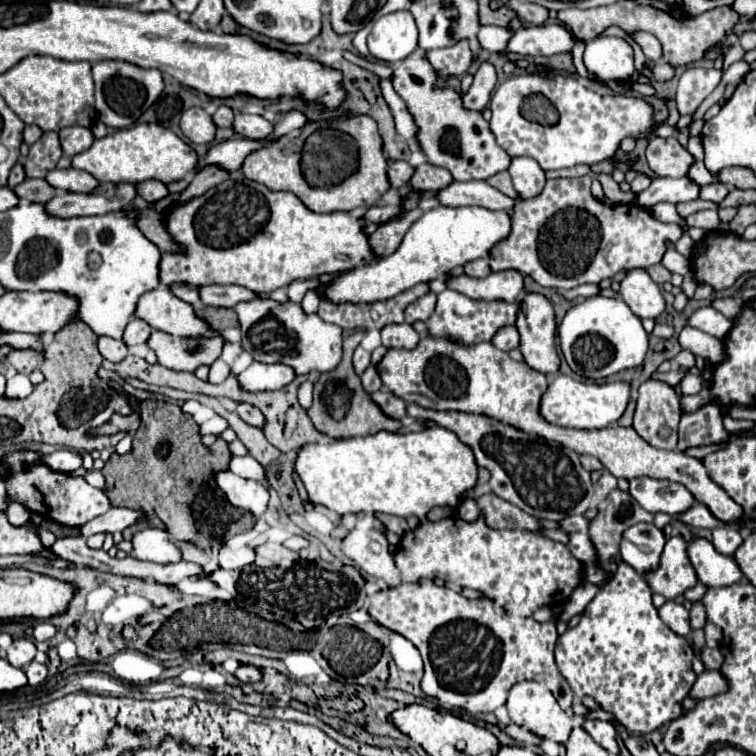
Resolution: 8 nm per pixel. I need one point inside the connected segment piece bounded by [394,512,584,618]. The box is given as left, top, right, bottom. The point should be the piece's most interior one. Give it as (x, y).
(470, 554)

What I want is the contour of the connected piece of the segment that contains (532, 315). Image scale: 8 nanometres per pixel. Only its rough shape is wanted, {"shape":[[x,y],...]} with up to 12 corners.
{"shape":[[526,294],[516,328],[524,362],[560,368],[556,320],[542,294]]}

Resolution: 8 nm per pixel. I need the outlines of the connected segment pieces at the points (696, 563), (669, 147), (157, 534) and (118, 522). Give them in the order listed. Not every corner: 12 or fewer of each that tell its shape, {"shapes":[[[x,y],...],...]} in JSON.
{"shapes":[[[692,536],[688,558],[698,580],[730,586],[742,578],[732,556]],[[676,136],[652,138],[646,160],[656,176],[686,176],[694,156]],[[166,530],[134,534],[134,556],[158,564],[182,560]],[[110,508],[82,526],[82,536],[122,532],[146,520],[144,510]]]}

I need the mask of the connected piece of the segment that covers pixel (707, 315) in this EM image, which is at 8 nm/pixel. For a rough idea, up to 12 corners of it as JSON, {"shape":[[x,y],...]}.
{"shape":[[712,306],[690,316],[690,326],[720,340],[732,330],[732,320]]}

